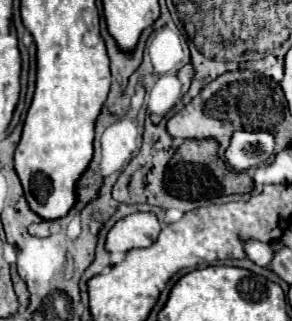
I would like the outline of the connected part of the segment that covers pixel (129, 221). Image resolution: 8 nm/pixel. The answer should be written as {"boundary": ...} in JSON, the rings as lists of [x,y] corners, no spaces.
{"boundary":[[[136,212],[118,220],[108,236],[104,248],[108,252],[128,252],[132,248],[152,246],[160,232],[160,222],[150,212]]]}

